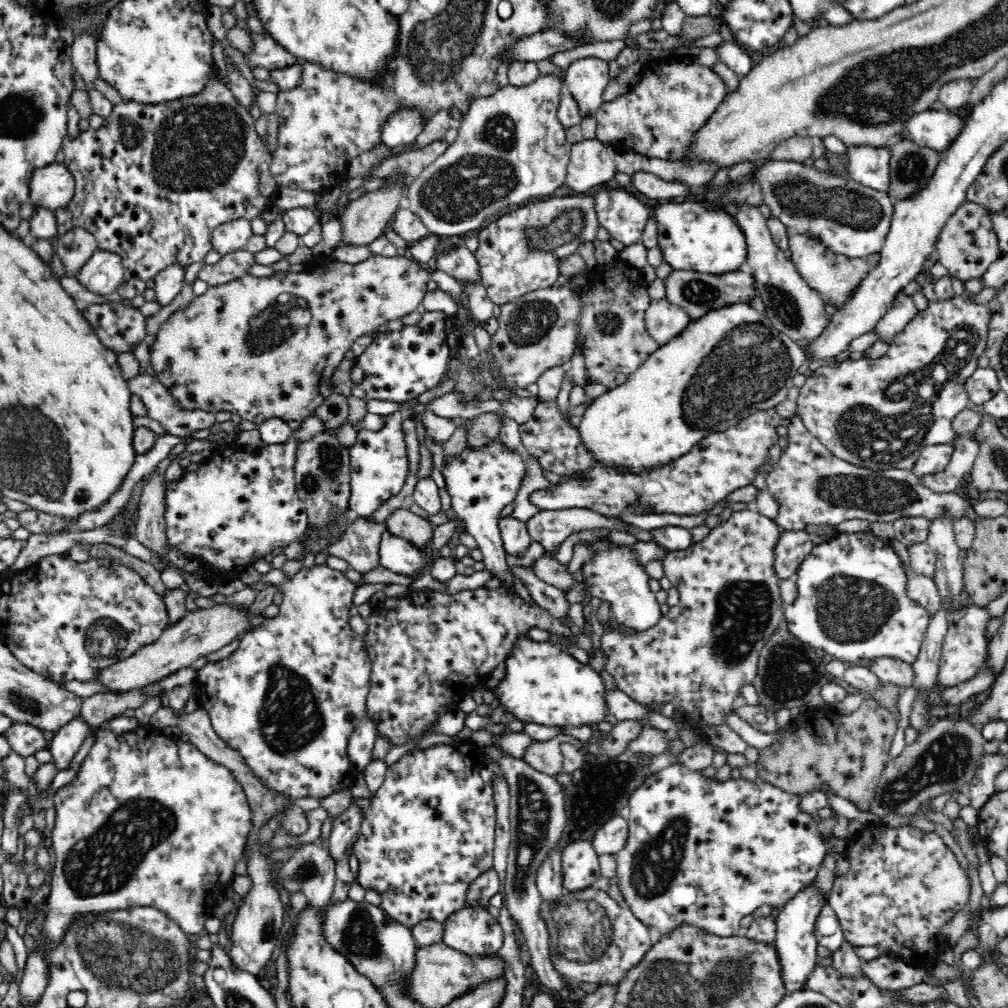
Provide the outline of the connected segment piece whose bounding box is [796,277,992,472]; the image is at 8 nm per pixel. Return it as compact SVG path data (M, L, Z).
M951 277L951 279L954 294L949 299L944 299L943 301L929 301L928 307L925 310L918 311L916 316L906 324L905 329L893 336L884 356L876 359L863 356L860 360L848 358L828 364L827 366L820 366L813 371L812 376L806 377L805 384L799 388L799 395L796 400L797 415L802 419L804 426L812 433L812 436L815 436L837 458L846 460L846 462L854 464L859 468L868 468L869 470L876 470L878 472L891 469L912 471L922 448L934 446L934 444L951 444L955 440L952 423L954 417L961 410L968 409L972 406L970 397L967 395L965 382L967 378L970 378L974 374L974 370L978 368L978 358L982 356L982 352L985 352L992 311L990 311L988 304L977 304L970 300L970 297L968 297L969 292L966 291L963 281L954 277Z

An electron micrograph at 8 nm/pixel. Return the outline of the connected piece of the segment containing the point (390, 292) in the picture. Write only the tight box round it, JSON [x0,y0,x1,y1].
[150,254,431,424]

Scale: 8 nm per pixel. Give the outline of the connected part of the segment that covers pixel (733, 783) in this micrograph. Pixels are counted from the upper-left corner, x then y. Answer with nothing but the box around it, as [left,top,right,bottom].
[615,761,847,938]

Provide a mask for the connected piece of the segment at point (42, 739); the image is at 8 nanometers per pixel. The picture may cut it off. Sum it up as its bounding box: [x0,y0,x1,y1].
[4,723,49,758]

